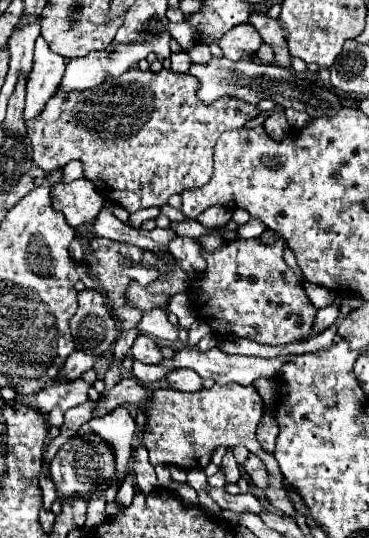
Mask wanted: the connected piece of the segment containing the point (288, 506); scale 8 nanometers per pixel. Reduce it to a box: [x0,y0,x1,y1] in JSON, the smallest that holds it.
[142,384,296,517]

